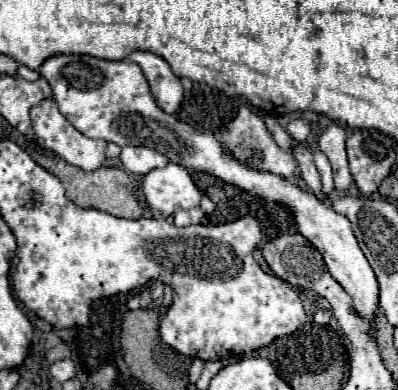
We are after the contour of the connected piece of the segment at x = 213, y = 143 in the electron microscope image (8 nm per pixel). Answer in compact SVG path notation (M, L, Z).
M60 54L48 58L40 66L40 74L52 86L54 100L58 102L60 112L84 136L114 142L120 148L146 146L158 150L160 154L166 154L166 158L174 164L180 164L188 170L208 172L262 200L272 200L288 206L294 214L298 232L316 246L316 250L324 256L330 274L352 296L354 310L370 322L374 320L374 312L378 308L378 282L374 278L374 270L370 270L370 264L356 242L350 220L342 214L336 214L330 204L322 202L312 192L300 190L278 174L254 170L252 166L238 162L232 154L224 150L222 142L214 134L196 132L186 122L178 122L172 114L162 112L162 108L158 108L158 104L154 102L154 96L140 66L130 60L110 62L94 56Z

